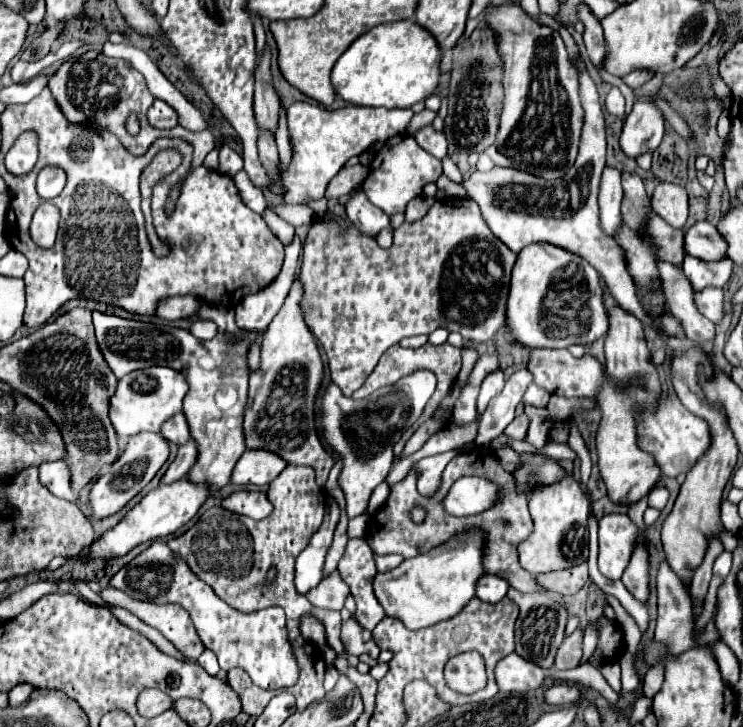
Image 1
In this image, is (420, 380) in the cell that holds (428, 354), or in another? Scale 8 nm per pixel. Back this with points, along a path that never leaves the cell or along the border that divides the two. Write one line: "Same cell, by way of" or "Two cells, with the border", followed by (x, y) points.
Two cells, with the border (382, 387), (395, 384), (399, 379), (419, 369), (432, 371), (436, 375), (438, 383), (433, 396), (429, 399), (419, 419)

